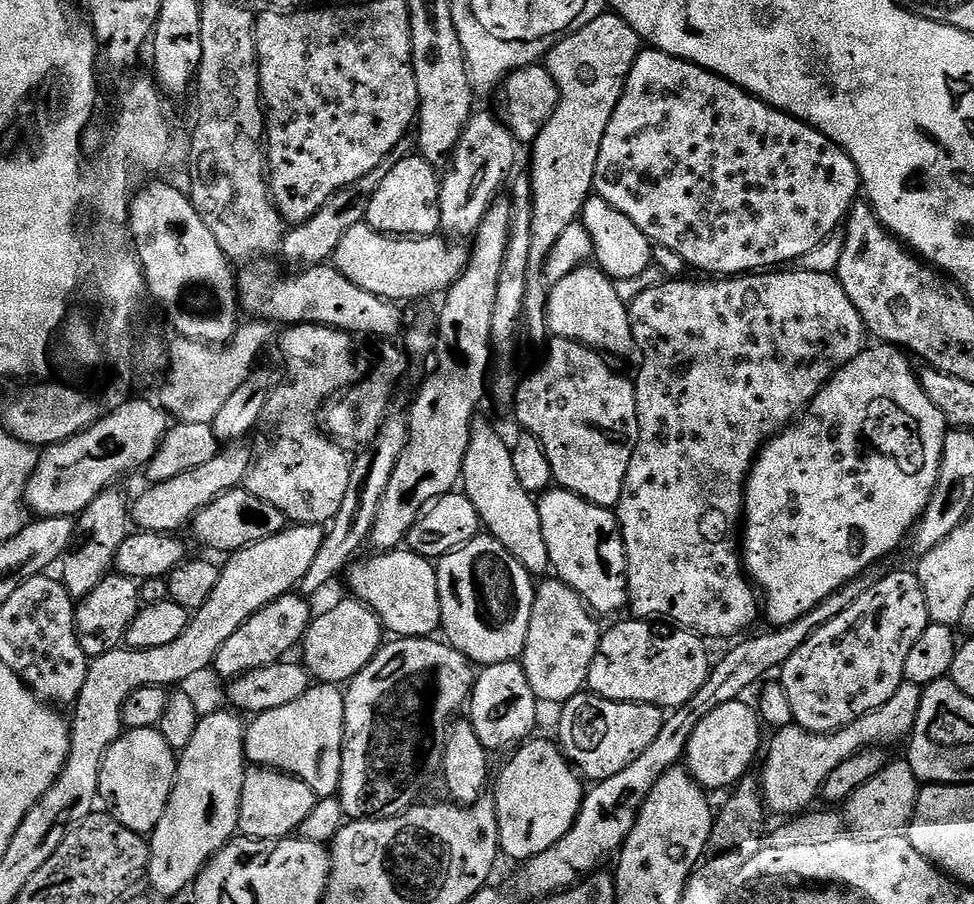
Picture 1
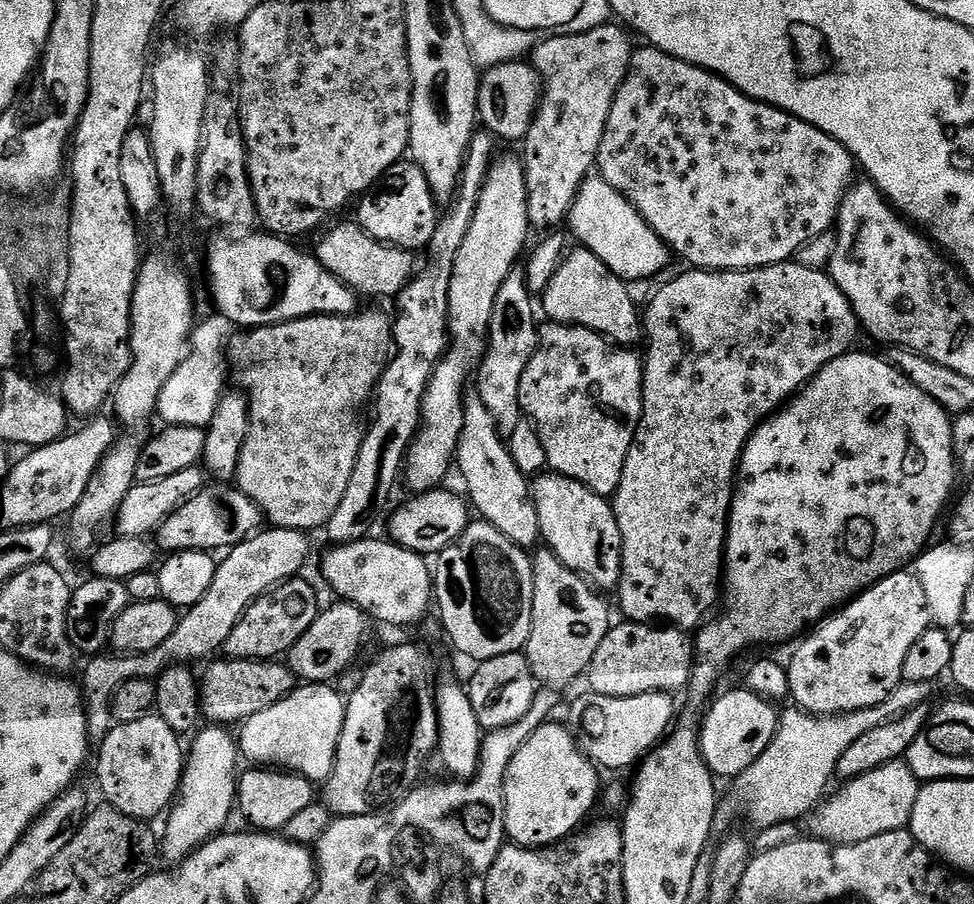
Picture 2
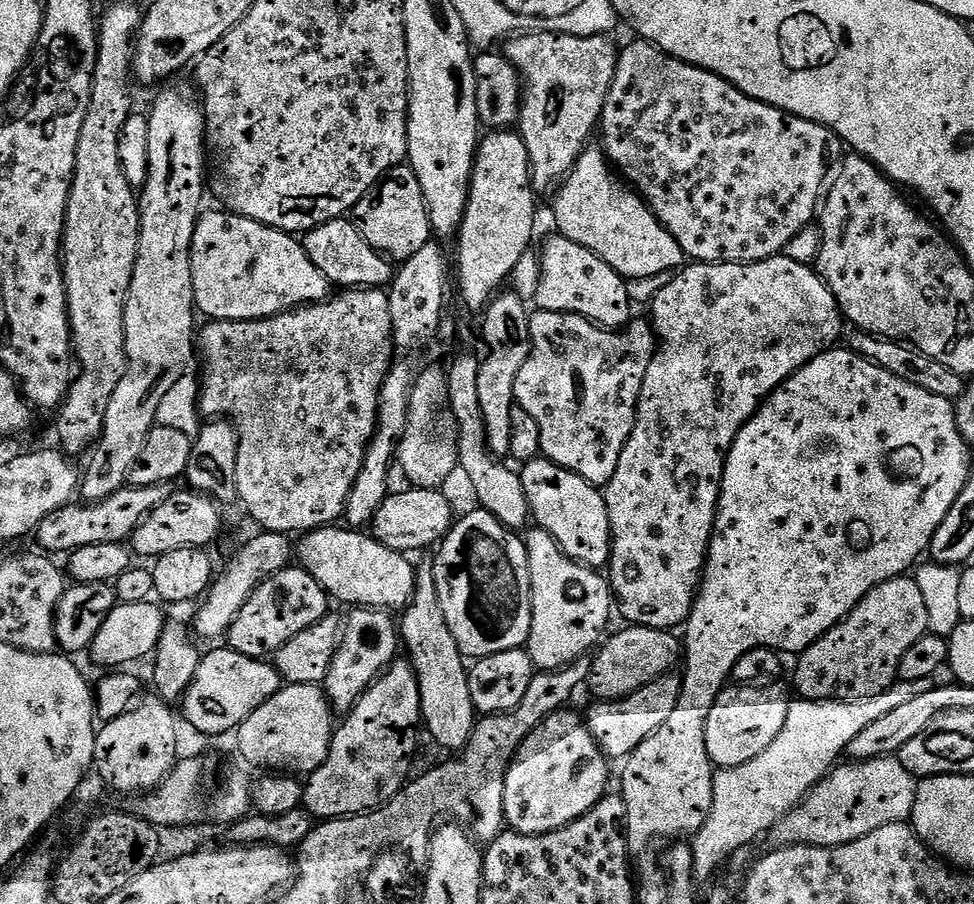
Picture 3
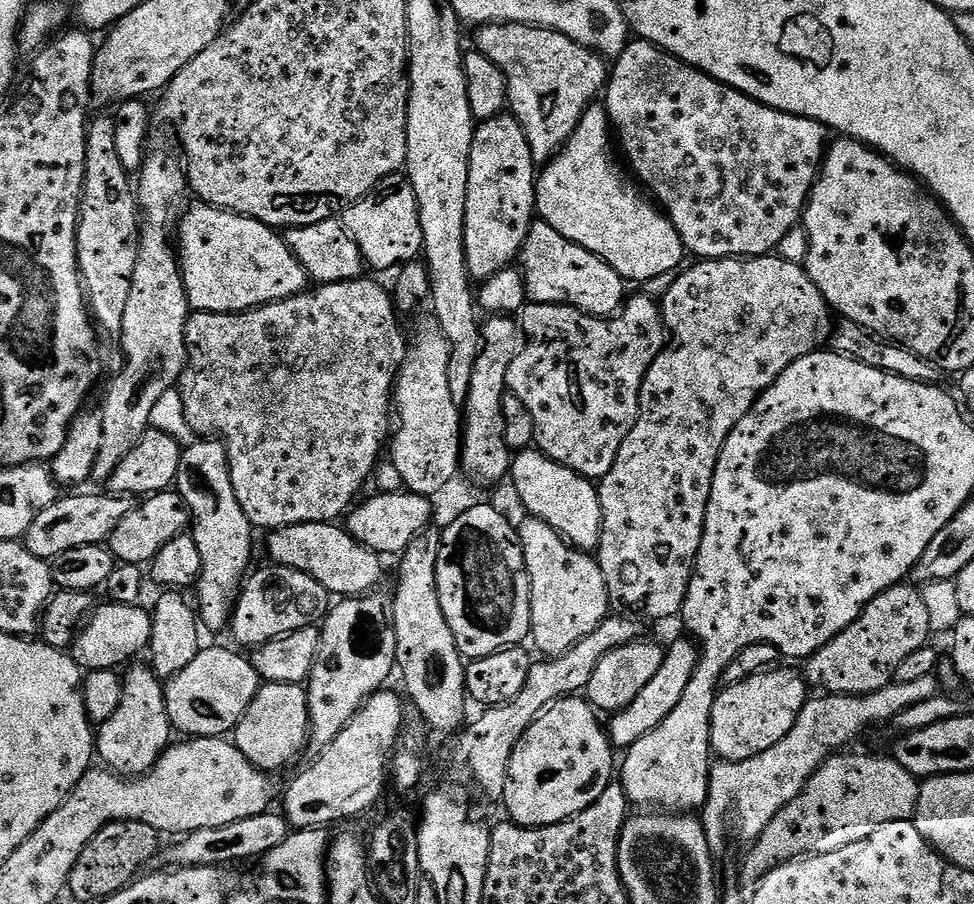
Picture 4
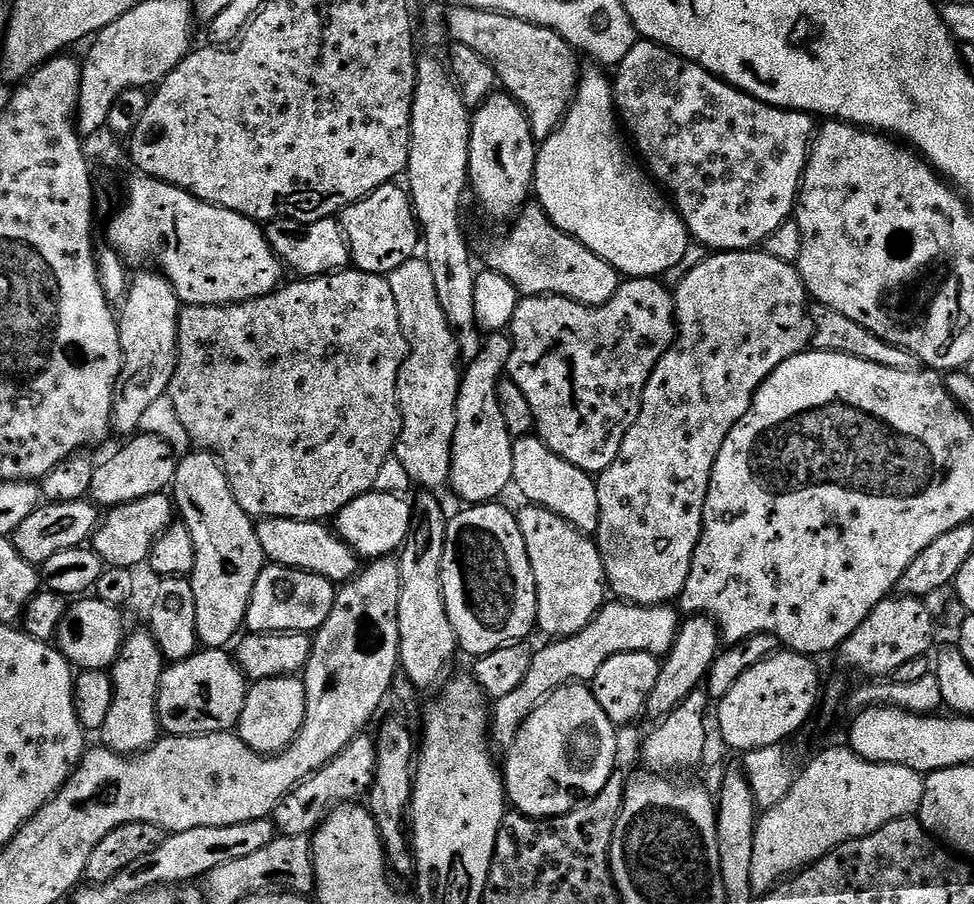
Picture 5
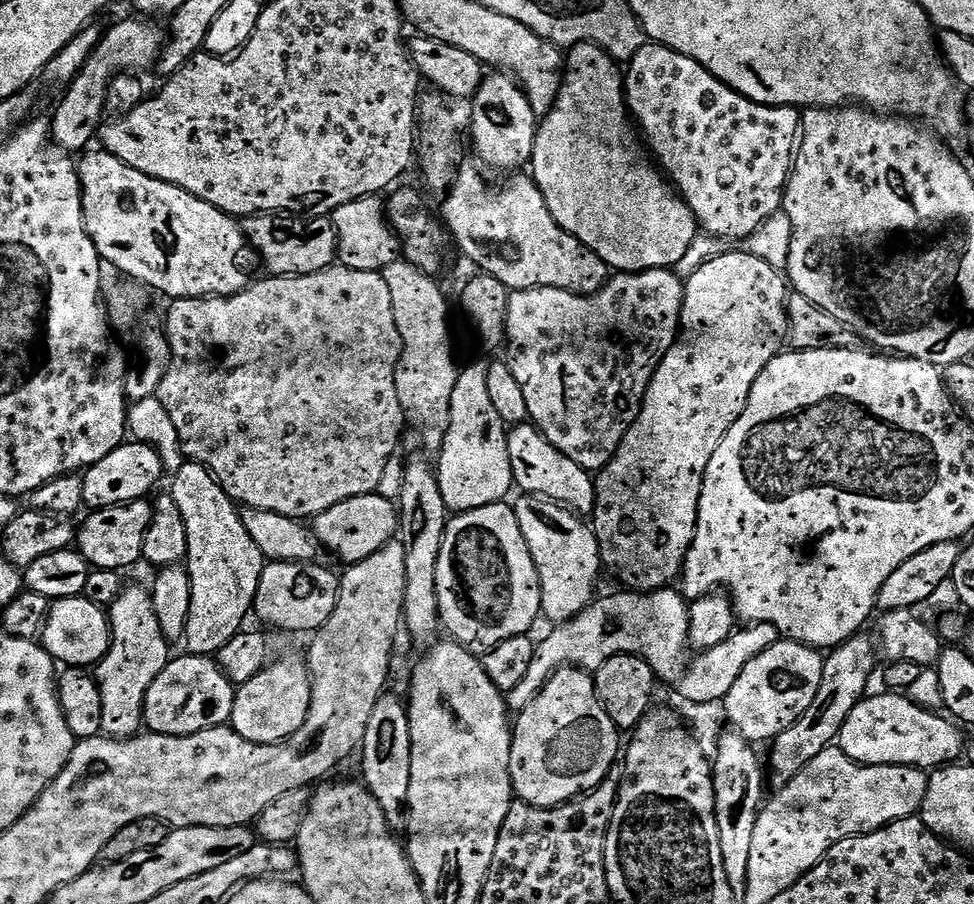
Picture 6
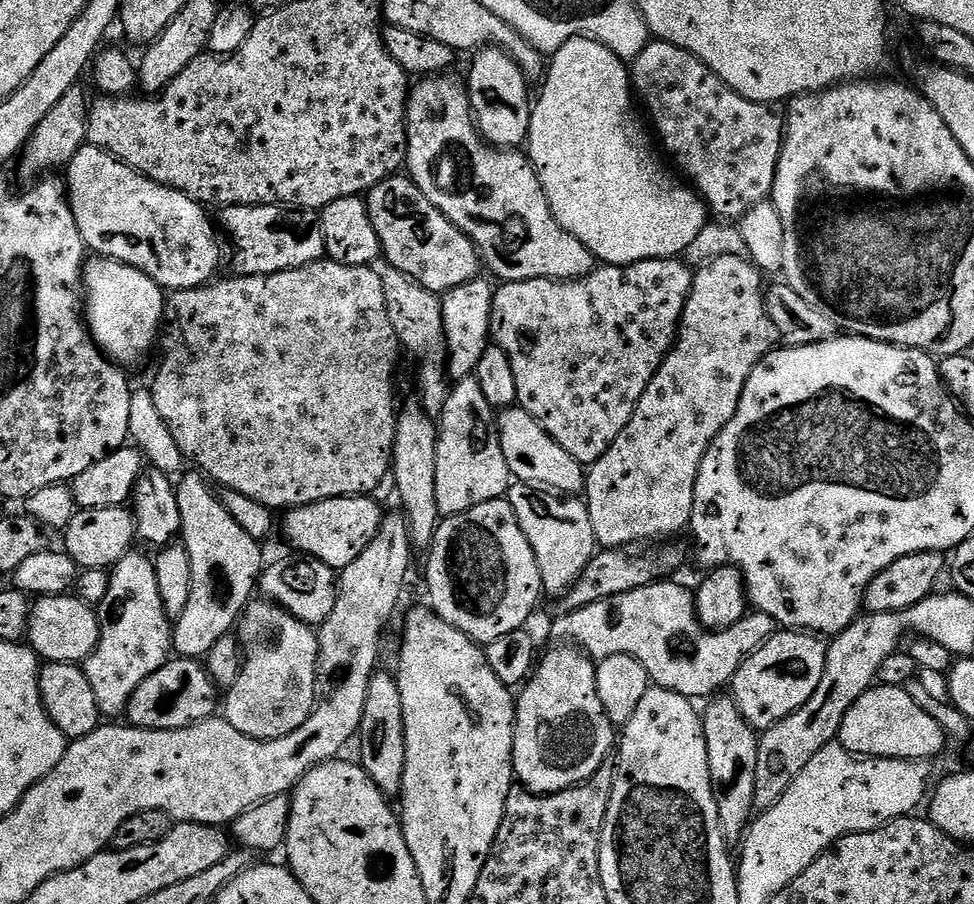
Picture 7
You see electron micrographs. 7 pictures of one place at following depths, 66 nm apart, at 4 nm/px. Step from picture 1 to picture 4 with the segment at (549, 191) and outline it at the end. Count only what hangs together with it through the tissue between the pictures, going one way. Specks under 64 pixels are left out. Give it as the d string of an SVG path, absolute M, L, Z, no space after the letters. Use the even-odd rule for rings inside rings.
M485 24L477 27L475 32L475 51L486 54L486 58L490 58L490 62L494 62L494 66L498 66L498 70L502 70L506 78L508 108L522 126L526 142L530 142L532 159L537 165L547 164L568 143L582 114L599 97L596 95L605 91L610 75L605 57L582 46L577 40L566 38L566 34L530 24Z

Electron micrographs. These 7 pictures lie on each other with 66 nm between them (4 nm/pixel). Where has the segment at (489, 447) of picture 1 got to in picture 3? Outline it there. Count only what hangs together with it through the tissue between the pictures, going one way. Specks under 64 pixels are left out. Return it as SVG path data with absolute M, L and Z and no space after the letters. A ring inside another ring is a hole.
M464 352L452 365L446 368L447 397L446 408L452 411L456 419L456 432L460 437L455 437L455 444L459 452L459 467L468 475L472 483L472 492L483 511L494 514L498 522L513 530L520 530L524 523L529 523L530 513L528 503L522 490L522 482L515 471L504 465L497 457L493 456L488 447L484 419L482 418L481 403L478 402L478 370L480 369L480 356Z

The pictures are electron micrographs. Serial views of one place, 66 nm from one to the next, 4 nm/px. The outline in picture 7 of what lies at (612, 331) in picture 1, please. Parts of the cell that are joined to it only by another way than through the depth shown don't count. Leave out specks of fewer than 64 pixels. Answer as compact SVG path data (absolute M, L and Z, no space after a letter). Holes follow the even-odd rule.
M452 74L429 76L421 79L417 84L420 85L417 88L415 85L408 93L407 175L416 183L418 190L422 190L422 194L426 194L426 198L430 198L430 202L434 202L434 206L438 206L438 210L442 210L442 214L446 214L446 218L450 218L450 222L454 222L454 226L458 226L458 230L462 230L462 234L466 234L476 243L476 249L480 251L487 271L489 268L497 276L497 281L500 282L510 280L580 280L583 276L590 275L593 268L597 267L598 261L596 257L593 256L590 250L586 250L586 246L582 246L582 242L578 242L578 238L574 238L574 234L567 232L556 221L554 214L550 210L550 202L542 190L542 182L538 178L536 167L533 166L527 155L520 150L497 148L485 140L484 135L480 133L479 128L476 126L475 116L472 115L467 87L461 81L459 84L452 77Z

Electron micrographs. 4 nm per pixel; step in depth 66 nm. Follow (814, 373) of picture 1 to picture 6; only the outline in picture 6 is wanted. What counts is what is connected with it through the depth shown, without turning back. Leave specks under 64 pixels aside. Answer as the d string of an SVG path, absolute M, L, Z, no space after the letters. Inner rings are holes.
M729 250L723 252L718 258L706 262L684 285L684 301L682 302L682 314L680 315L680 334L676 344L662 358L654 378L644 395L644 401L640 407L640 413L636 421L626 430L614 458L606 467L600 469L595 477L596 481L596 505L590 517L590 527L596 534L596 541L600 547L600 559L605 569L613 568L616 576L621 580L625 589L634 592L656 592L660 588L669 587L672 579L681 575L684 567L684 559L694 542L696 523L698 522L698 502L702 498L702 482L706 478L706 466L710 466L710 458L714 458L714 450L718 450L718 442L726 438L726 430L742 418L742 410L746 410L746 402L750 398L750 390L754 390L754 382L758 382L758 374L770 366L775 356L785 351L789 343L788 335L788 298L790 285L785 273L779 268L770 266L770 262L762 262L753 252L741 250Z

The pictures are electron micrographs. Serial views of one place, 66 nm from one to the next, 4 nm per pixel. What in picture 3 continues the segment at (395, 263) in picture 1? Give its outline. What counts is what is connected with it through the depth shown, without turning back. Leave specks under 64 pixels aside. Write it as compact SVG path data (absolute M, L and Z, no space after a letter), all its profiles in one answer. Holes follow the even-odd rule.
M341 218L319 224L317 228L303 233L302 243L310 262L314 262L314 266L318 266L318 270L322 270L322 274L326 274L326 278L337 289L384 288L392 283L393 261L366 242L351 219Z

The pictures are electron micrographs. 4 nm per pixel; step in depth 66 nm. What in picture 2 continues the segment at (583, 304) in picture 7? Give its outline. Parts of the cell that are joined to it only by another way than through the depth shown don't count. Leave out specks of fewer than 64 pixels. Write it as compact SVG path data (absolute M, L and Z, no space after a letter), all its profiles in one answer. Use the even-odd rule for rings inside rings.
M548 322L539 329L540 342L536 345L536 353L530 358L526 370L522 374L522 386L518 386L520 395L521 413L536 429L536 433L542 438L542 446L546 450L548 468L571 480L582 482L594 494L605 498L615 497L618 486L622 482L622 466L626 462L626 454L630 454L630 446L636 437L636 428L640 425L640 415L644 409L644 361L641 353L632 351L628 346L613 346L605 337L591 332L589 328L578 328L570 324L557 324Z

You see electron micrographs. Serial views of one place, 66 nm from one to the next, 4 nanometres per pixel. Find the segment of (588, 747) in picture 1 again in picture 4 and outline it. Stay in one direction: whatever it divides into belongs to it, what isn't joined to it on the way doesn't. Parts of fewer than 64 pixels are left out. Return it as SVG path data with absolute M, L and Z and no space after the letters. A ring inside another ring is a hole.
M683 639L674 641L670 646L667 645L658 674L654 674L654 678L646 682L642 694L638 694L638 698L634 698L630 706L626 706L611 717L612 725L609 723L606 731L608 739L617 749L626 750L634 742L638 742L642 734L650 734L650 730L654 730L654 726L658 726L658 722L662 722L662 718L666 718L666 714L670 714L670 710L678 706L678 701L686 691L686 685L690 683L690 678L694 678L694 670L698 666L700 657L699 647L691 639Z

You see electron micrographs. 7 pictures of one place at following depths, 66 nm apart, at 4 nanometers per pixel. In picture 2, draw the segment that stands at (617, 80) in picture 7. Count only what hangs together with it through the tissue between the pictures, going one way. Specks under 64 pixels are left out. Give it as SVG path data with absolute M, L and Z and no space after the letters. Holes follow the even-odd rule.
M590 174L582 182L572 209L568 211L566 224L572 227L579 247L587 248L625 282L650 279L669 267L670 249L664 245L662 238L650 230L638 210L634 210L634 206L599 174Z

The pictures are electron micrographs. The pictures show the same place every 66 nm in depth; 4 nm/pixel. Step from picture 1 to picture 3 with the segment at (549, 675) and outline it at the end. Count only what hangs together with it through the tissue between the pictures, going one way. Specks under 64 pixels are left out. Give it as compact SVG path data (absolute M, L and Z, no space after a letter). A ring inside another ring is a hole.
M539 526L533 527L533 532L529 536L525 535L523 541L528 551L532 591L532 629L526 647L533 664L539 671L557 672L567 664L573 664L574 661L587 657L601 643L605 635L604 627L607 626L608 619L614 616L612 585L597 569L588 568L570 559L560 549L558 542L554 542L554 538L550 538L550 534L546 534L546 530L542 530Z

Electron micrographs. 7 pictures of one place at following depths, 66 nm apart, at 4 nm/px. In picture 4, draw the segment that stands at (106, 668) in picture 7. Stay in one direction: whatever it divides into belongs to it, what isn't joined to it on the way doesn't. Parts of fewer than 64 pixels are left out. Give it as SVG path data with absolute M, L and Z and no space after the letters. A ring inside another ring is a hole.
M148 666L131 668L127 669L128 673L126 671L123 673L122 702L118 702L118 710L114 710L114 718L106 718L106 722L99 725L98 731L95 733L95 751L98 753L99 759L101 756L105 760L103 763L116 775L135 778L144 776L158 762L164 749L173 743L174 729L166 710L165 685L160 677Z

